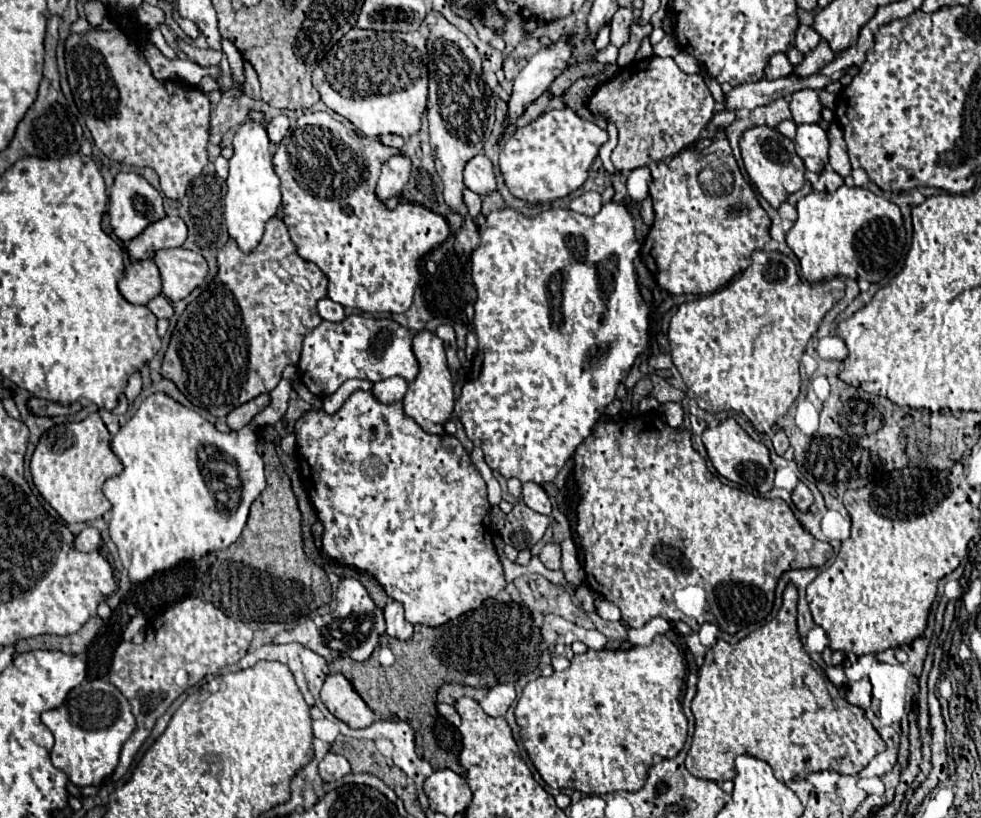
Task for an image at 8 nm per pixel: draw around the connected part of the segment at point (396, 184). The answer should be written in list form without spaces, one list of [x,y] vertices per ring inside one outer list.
[[[393,155],[385,165],[383,171],[379,175],[379,183],[377,183],[377,197],[381,197],[381,201],[387,201],[393,195],[399,195],[405,187],[405,183],[409,181],[411,175],[411,159],[405,155]]]

